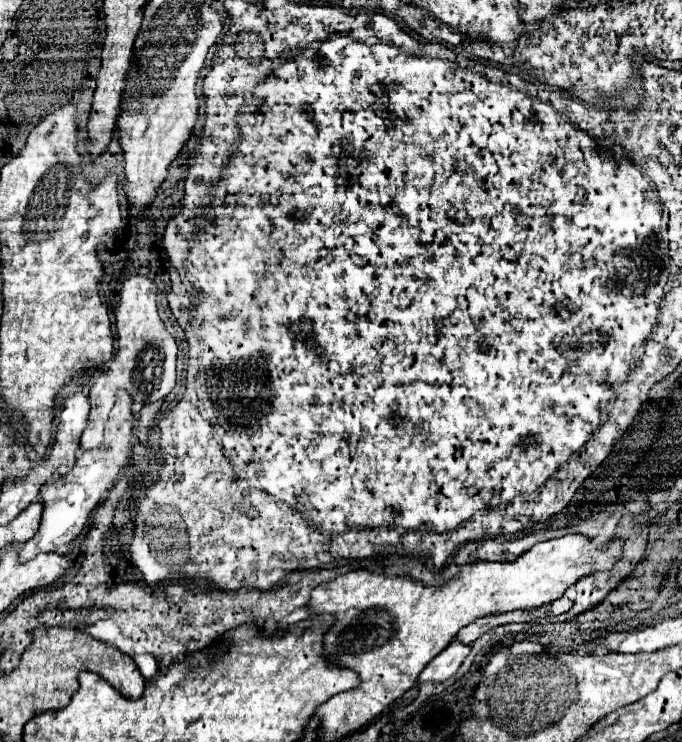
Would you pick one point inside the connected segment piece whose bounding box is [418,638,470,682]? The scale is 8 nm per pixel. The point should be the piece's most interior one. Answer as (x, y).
(445, 665)

